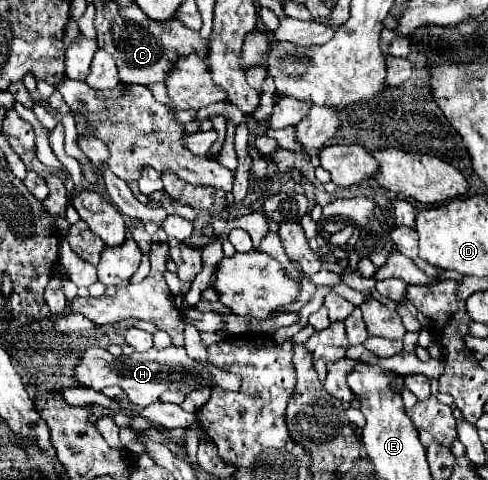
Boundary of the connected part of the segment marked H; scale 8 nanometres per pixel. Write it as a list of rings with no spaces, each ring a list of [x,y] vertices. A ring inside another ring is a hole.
[[[168,347],[168,349],[148,349],[144,353],[132,353],[132,355],[122,355],[122,357],[113,357],[106,349],[88,349],[82,353],[78,359],[72,379],[80,385],[101,391],[108,386],[120,386],[124,393],[128,395],[130,403],[136,407],[148,407],[150,403],[158,401],[158,397],[164,391],[178,391],[182,389],[184,393],[190,393],[196,383],[192,377],[192,365],[196,365],[192,359],[186,357],[182,347]],[[104,363],[104,365],[102,365]]]

